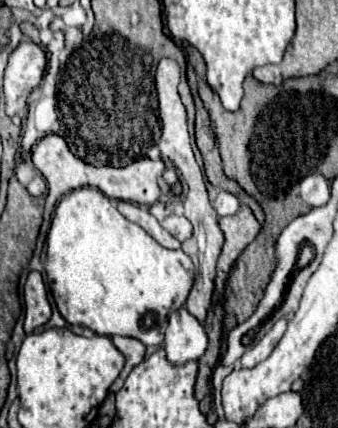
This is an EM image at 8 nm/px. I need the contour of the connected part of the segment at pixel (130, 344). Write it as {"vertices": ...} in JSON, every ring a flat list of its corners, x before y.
{"vertices":[[121,335,111,337,111,341,115,343,115,347,117,347,117,349,123,353,123,357,125,357,125,366,110,388,110,391,115,393,123,387,125,379,131,372,131,369,143,361,143,357,145,357,145,345,143,345,141,341,137,341,137,339,121,337]]}

